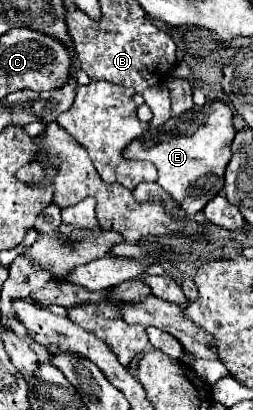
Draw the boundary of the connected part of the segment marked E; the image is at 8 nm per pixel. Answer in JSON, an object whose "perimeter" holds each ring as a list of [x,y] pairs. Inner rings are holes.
{"perimeter":[[[215,99],[201,107],[193,107],[179,117],[171,117],[157,129],[145,129],[145,135],[135,139],[123,155],[151,161],[159,169],[157,183],[179,201],[187,215],[195,215],[223,189],[223,173],[233,155],[231,143],[235,133],[231,107],[225,101]]]}

